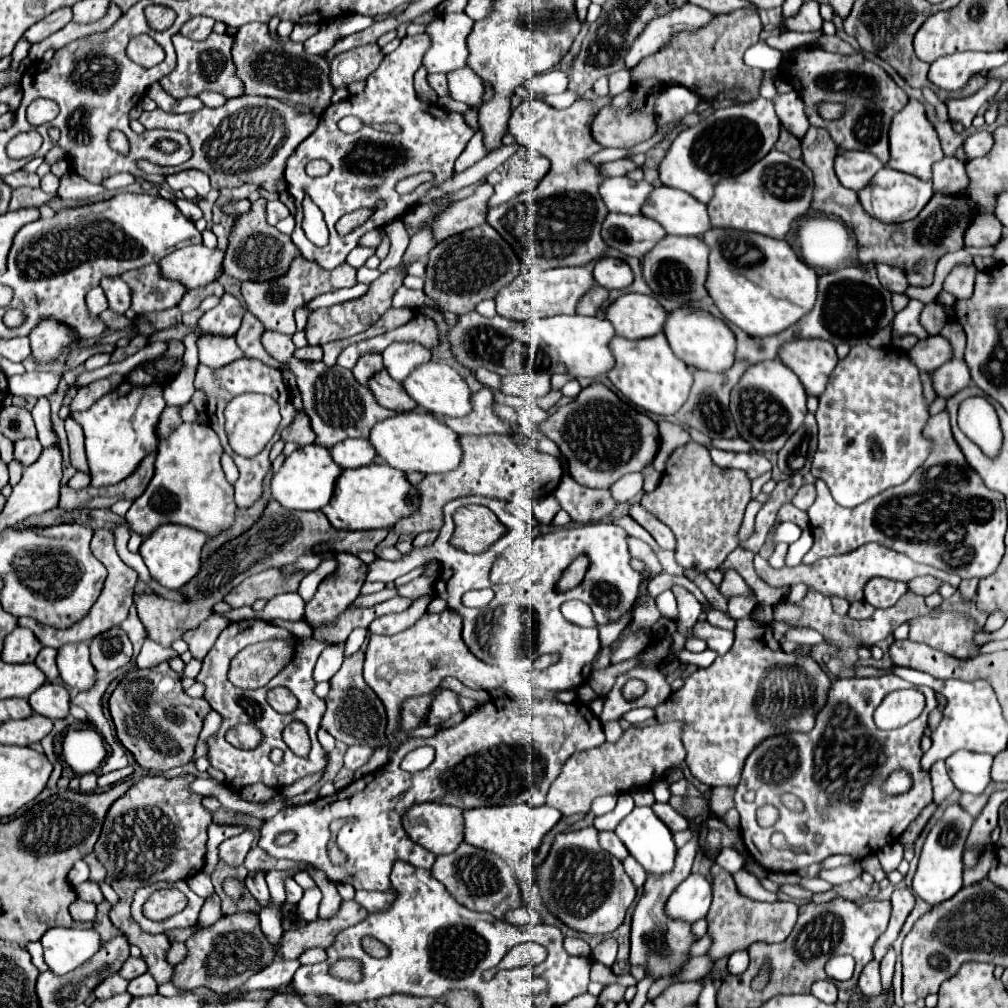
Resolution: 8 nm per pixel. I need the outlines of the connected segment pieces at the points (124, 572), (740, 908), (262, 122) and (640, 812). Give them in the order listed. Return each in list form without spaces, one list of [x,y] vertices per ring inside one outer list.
[[[96,528],[94,530],[94,536],[92,536],[92,552],[94,556],[106,566],[108,570],[108,578],[104,582],[104,590],[102,594],[98,596],[96,604],[90,608],[90,612],[76,624],[72,624],[72,628],[64,628],[64,630],[58,630],[58,628],[50,628],[50,626],[44,626],[40,622],[36,622],[34,618],[18,618],[18,626],[26,626],[30,628],[38,640],[44,644],[44,646],[52,646],[52,648],[60,648],[64,644],[76,644],[76,642],[92,642],[96,636],[104,634],[106,630],[114,628],[114,626],[120,626],[126,618],[128,618],[128,610],[130,606],[134,604],[134,590],[136,590],[136,582],[138,582],[138,574],[134,568],[126,566],[116,548],[114,548],[114,536],[110,530],[106,528]]]
[[[718,864],[712,866],[712,906],[708,910],[708,934],[712,936],[712,948],[708,954],[718,960],[722,956],[730,956],[736,950],[748,950],[754,942],[782,942],[792,932],[798,916],[798,906],[794,902],[758,902],[738,894],[732,874],[720,868]]]
[[[238,96],[230,98],[220,108],[202,108],[190,114],[168,114],[156,108],[152,112],[142,112],[138,120],[146,130],[178,130],[190,140],[194,152],[192,158],[186,164],[162,168],[164,176],[196,168],[210,176],[212,188],[216,190],[254,182],[264,186],[268,192],[274,192],[276,180],[282,176],[288,158],[318,126],[318,118],[314,114],[300,114],[284,102],[266,96]]]
[[[636,806],[614,830],[618,838],[624,842],[628,852],[642,864],[646,874],[650,876],[662,876],[672,872],[674,868],[674,856],[676,856],[676,844],[672,840],[672,834],[668,834],[668,826],[654,814],[650,806]]]

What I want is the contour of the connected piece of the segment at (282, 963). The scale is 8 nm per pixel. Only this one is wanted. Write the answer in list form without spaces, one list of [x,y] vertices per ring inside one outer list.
[[[278,956],[278,960],[274,964],[270,964],[270,968],[264,968],[262,972],[258,972],[256,976],[252,976],[246,986],[242,986],[240,990],[236,990],[234,994],[242,994],[254,988],[278,988],[284,984],[290,984],[294,972],[300,968],[298,960],[282,960]]]

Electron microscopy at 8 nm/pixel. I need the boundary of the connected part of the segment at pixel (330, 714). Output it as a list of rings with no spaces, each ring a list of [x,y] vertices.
[[[358,650],[354,656],[346,658],[342,668],[336,672],[336,676],[330,680],[332,688],[328,694],[328,710],[322,720],[322,728],[326,728],[336,740],[344,742],[346,746],[366,744],[370,748],[382,748],[386,746],[386,712],[382,708],[382,702],[374,698],[374,692],[370,692],[370,686],[362,678],[364,670],[364,652]]]

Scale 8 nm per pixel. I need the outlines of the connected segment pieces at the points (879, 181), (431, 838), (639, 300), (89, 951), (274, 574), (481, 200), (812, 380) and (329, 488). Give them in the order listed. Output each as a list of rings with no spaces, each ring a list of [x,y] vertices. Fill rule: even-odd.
[[[884,168],[882,172],[878,172],[878,176],[874,176],[874,180],[862,190],[858,192],[858,198],[864,206],[864,210],[884,222],[884,224],[896,224],[896,222],[906,222],[912,220],[920,214],[920,210],[928,204],[928,200],[932,198],[934,190],[932,190],[932,182],[930,180],[918,180],[916,176],[892,170],[892,168]]]
[[[424,802],[404,816],[404,830],[434,856],[444,856],[464,842],[464,816],[456,806]]]
[[[624,294],[608,306],[606,318],[614,324],[618,336],[626,340],[642,340],[664,332],[668,312],[652,296]]]
[[[50,928],[40,942],[46,964],[60,976],[78,968],[102,948],[100,934],[96,930],[80,928]]]
[[[270,568],[266,572],[260,572],[256,576],[246,578],[240,586],[236,586],[232,592],[226,594],[224,602],[230,608],[240,608],[246,604],[254,604],[258,598],[270,600],[276,594],[282,592],[296,592],[298,590],[298,580],[304,576],[304,572],[298,572],[290,578],[282,578],[278,568]]]
[[[486,182],[472,196],[468,196],[460,202],[454,202],[440,216],[436,216],[436,220],[432,224],[434,240],[442,242],[454,234],[460,234],[464,230],[470,230],[470,228],[486,222],[486,202],[492,196],[492,192],[494,192],[494,188]]]
[[[790,340],[780,348],[780,360],[796,372],[808,396],[820,396],[838,364],[834,344],[826,340]]]
[[[310,444],[306,448],[294,450],[278,470],[278,474],[272,478],[272,496],[280,504],[292,510],[322,510],[330,504],[336,488],[336,480],[340,478],[342,468],[334,464],[330,452],[326,448],[318,448],[316,444]]]

